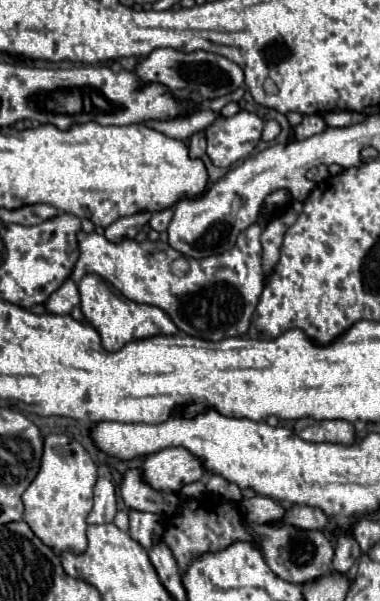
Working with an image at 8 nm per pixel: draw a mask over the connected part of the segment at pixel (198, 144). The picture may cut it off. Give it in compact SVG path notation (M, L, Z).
M203 132L193 134L191 140L189 140L189 156L191 158L203 158L205 156L205 146L207 146L205 134Z

